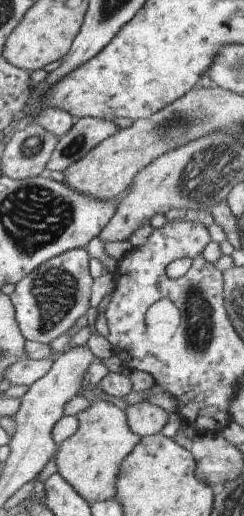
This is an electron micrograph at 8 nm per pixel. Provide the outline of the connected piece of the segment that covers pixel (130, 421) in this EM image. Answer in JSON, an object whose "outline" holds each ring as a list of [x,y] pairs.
{"outline":[[[145,401],[127,406],[123,412],[129,430],[140,437],[159,433],[170,418],[165,410]]]}

